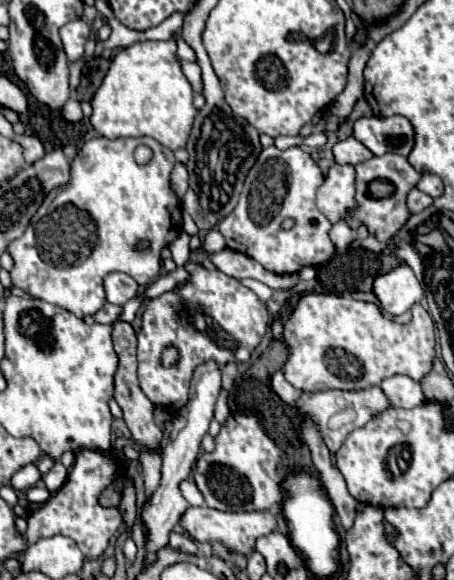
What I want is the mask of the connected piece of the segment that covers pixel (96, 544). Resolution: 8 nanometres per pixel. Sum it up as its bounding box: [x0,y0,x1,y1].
[26,448,122,560]

